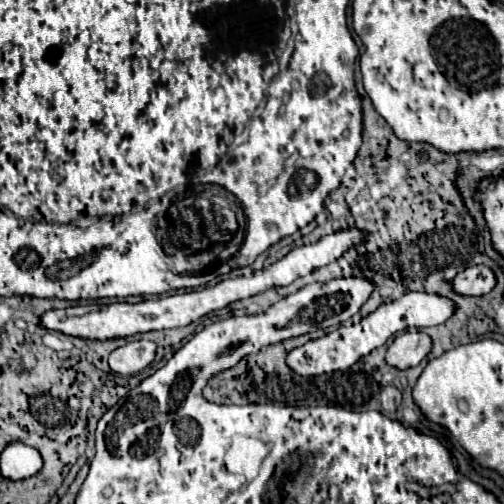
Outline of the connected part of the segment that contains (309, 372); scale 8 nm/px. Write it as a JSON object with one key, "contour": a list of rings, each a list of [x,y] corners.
{"contour":[[[406,292],[398,300],[390,300],[380,304],[374,312],[360,321],[358,326],[340,326],[338,330],[308,340],[306,344],[294,348],[288,352],[286,364],[300,376],[320,376],[336,370],[348,370],[356,360],[366,356],[370,350],[382,346],[388,338],[392,338],[396,332],[402,332],[406,328],[426,328],[426,326],[438,326],[444,324],[452,314],[456,312],[456,304],[440,294],[428,294],[428,292]]]}

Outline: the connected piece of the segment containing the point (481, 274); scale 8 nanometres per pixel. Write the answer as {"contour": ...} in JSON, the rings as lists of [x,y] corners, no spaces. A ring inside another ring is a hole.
{"contour":[[[470,266],[454,278],[454,290],[466,296],[484,296],[496,286],[496,276],[488,266]]]}

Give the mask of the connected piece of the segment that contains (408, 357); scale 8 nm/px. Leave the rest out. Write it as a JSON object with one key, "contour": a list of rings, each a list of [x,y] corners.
{"contour":[[[406,330],[394,338],[386,352],[386,362],[398,370],[418,366],[432,350],[432,338],[422,330]]]}

